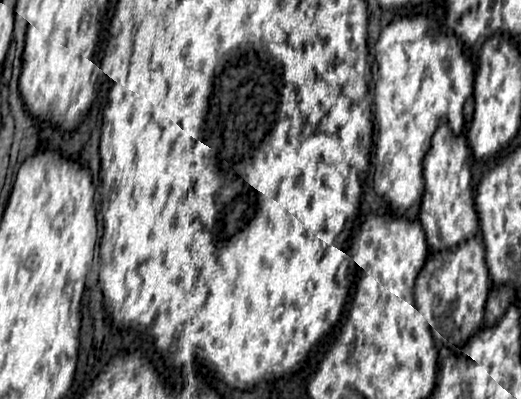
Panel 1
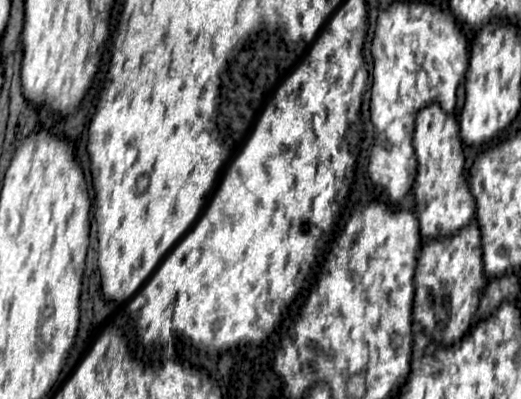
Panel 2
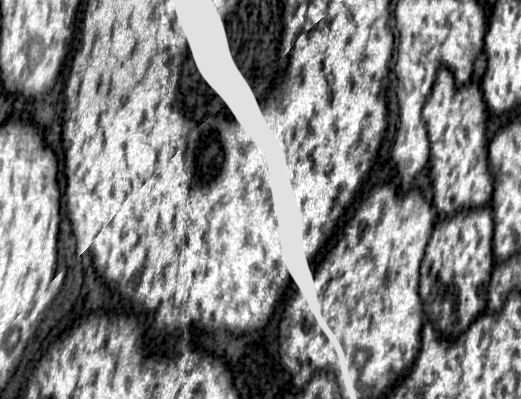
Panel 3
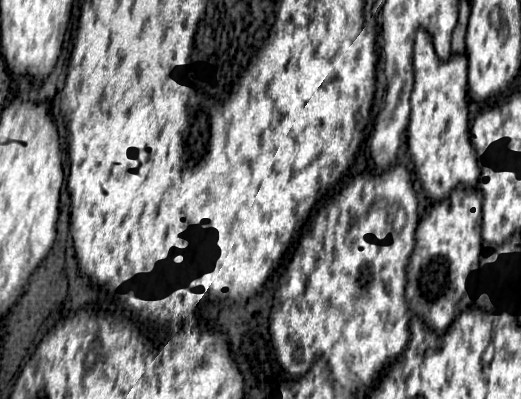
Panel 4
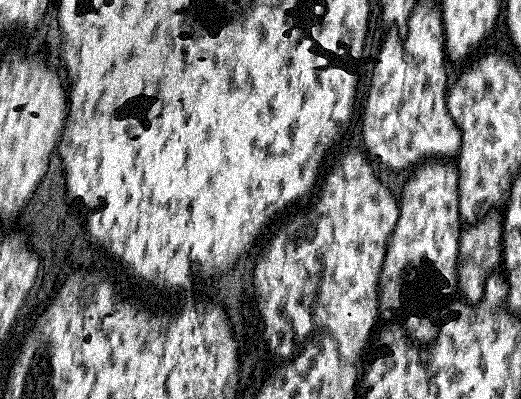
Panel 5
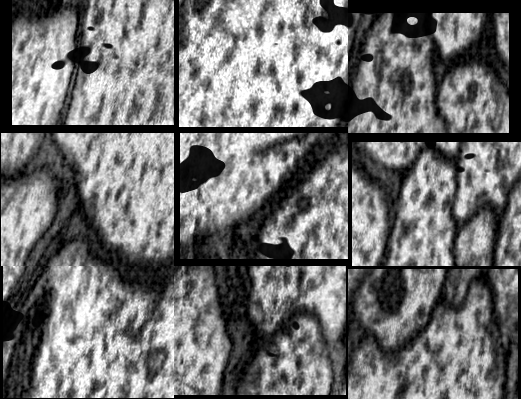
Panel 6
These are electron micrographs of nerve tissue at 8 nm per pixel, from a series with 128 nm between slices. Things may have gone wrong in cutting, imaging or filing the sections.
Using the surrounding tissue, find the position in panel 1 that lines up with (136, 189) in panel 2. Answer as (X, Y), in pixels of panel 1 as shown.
(133, 187)

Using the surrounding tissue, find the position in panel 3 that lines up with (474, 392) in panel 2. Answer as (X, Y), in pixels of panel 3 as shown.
(491, 385)

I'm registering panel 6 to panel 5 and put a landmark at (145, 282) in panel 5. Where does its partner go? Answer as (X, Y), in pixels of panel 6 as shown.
(144, 276)

